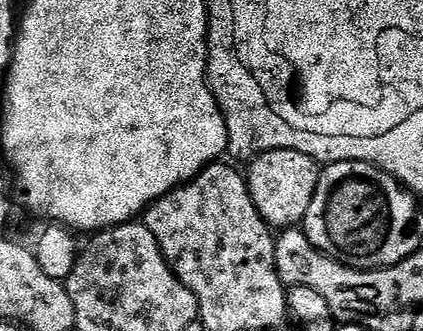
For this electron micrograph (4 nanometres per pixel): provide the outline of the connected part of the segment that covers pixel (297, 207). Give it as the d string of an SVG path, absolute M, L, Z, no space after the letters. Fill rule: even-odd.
M278 149L254 158L246 166L245 176L249 195L261 219L265 219L265 223L275 231L302 226L309 203L313 203L320 172L320 162L314 161L309 155L301 155L301 151Z

